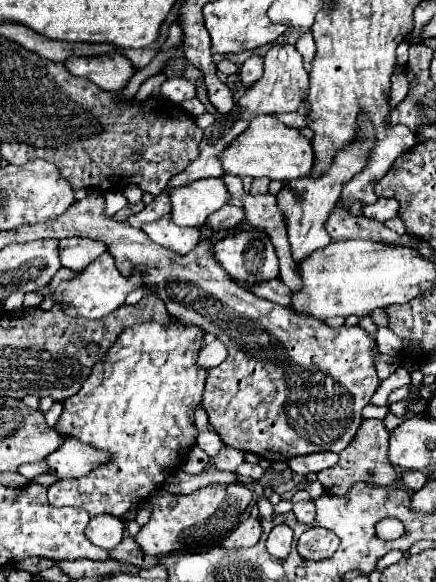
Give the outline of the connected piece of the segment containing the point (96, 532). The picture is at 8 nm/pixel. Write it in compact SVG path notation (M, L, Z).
M95 516L89 520L85 528L85 536L99 548L111 550L115 548L123 538L123 520L109 516Z

